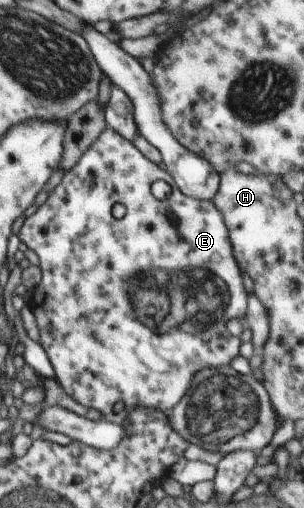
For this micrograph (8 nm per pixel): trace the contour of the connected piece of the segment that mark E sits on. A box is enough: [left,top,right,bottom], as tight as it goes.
[18,127,248,425]

